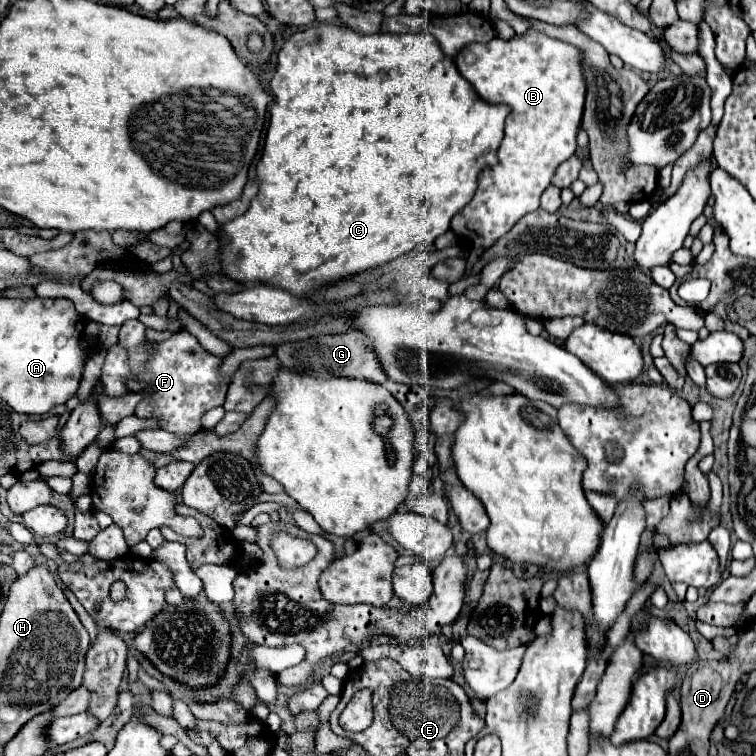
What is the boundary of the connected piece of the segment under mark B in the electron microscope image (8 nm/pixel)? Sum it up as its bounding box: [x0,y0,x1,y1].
[452,28,586,248]

